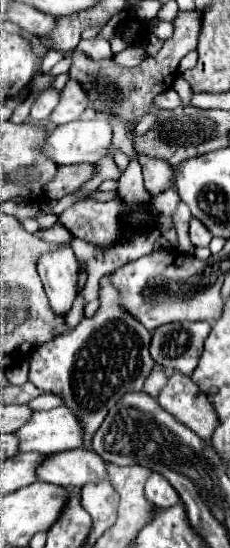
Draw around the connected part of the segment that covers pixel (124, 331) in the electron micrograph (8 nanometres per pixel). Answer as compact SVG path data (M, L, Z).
M108 275L100 279L100 307L90 319L82 319L74 331L58 335L60 339L48 341L34 349L30 357L30 375L28 381L38 389L50 391L54 395L62 395L66 407L74 411L76 417L82 419L84 425L84 449L90 447L90 439L104 421L120 397L128 391L142 391L146 377L154 369L154 361L150 355L150 339L152 333L136 321L130 313L120 309L120 293Z

